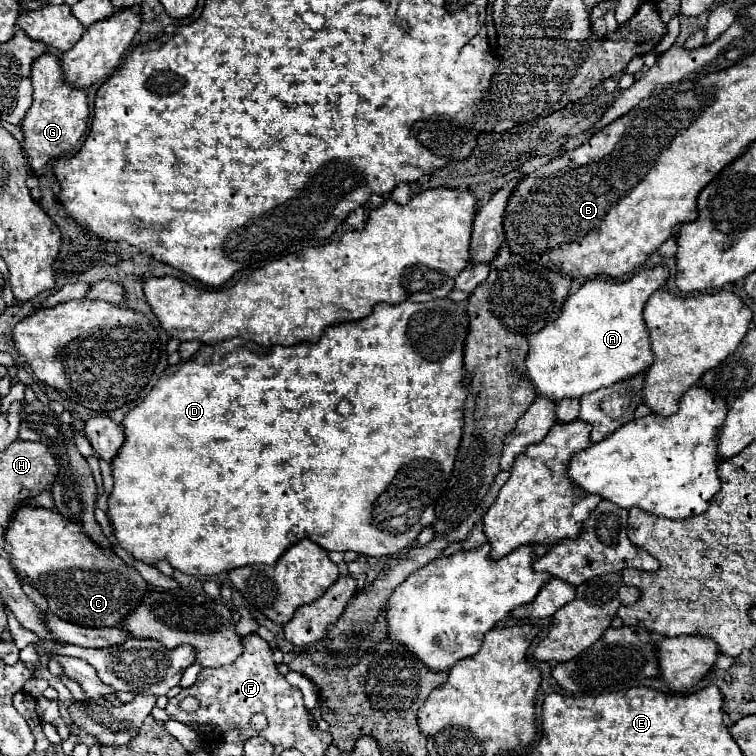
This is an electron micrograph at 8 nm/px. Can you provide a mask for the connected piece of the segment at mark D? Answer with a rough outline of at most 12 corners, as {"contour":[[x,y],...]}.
{"contour":[[465,303],[201,345],[107,517],[187,575],[433,523]]}

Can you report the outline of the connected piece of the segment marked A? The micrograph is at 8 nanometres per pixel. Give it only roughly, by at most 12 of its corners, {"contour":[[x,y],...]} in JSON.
{"contour":[[663,265],[591,279],[527,335],[525,373],[579,399],[653,363],[643,305]]}

